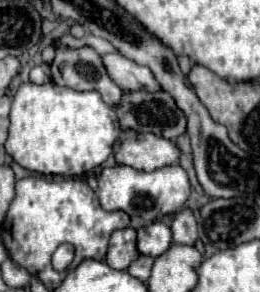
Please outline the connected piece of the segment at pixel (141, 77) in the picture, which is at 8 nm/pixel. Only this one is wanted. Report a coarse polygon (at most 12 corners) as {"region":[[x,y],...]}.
{"region":[[115,52],[103,54],[107,74],[123,90],[159,90],[149,68]]}

